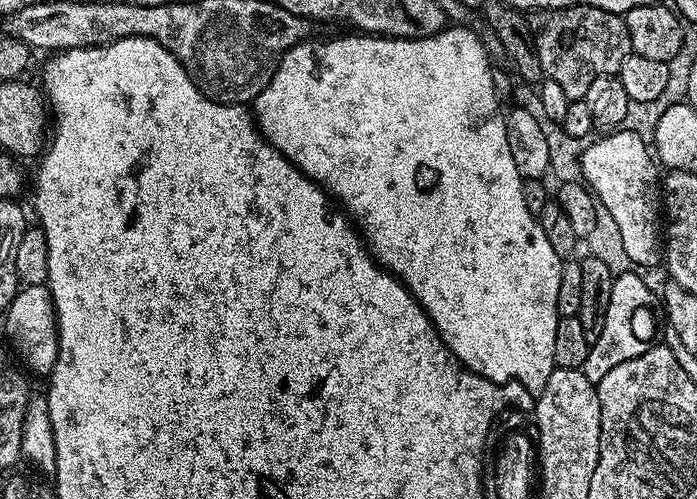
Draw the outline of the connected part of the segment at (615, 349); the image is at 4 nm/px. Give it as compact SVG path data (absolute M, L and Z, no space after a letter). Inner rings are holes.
M632 272L617 273L613 277L610 303L604 315L602 334L598 336L598 341L592 344L588 349L586 361L583 363L581 371L586 374L586 378L594 385L600 384L602 378L614 370L622 362L629 361L630 358L640 357L648 349L653 347L653 338L658 334L652 321L646 320L645 316L640 314L647 310L653 302L654 296L641 277L641 273Z

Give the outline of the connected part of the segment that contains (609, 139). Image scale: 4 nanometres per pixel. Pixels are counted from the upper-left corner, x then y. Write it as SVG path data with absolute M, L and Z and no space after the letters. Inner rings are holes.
M616 130L601 136L604 137L601 140L593 139L581 154L580 174L583 183L591 188L599 207L607 215L608 212L612 215L612 224L620 235L621 250L637 264L637 269L652 268L662 260L662 192L658 187L658 176L656 180L657 161L649 145L637 132Z

